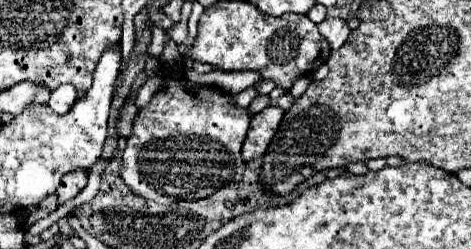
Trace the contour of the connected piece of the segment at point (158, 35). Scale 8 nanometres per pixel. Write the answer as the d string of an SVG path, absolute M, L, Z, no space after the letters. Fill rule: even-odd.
M153 25L152 40L147 52L153 55L152 57L159 58L169 40L169 35L163 29Z

